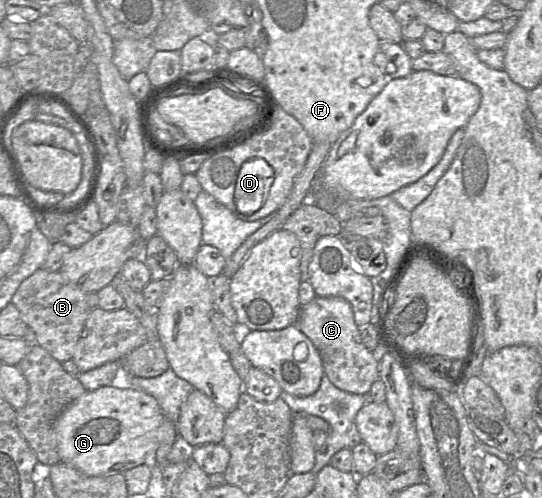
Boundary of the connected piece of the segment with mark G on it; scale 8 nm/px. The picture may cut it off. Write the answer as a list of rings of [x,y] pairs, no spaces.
[[[108,385],[86,391],[62,411],[55,423],[61,462],[87,476],[124,473],[144,464],[147,453],[157,450],[158,429],[164,418],[156,398],[141,389]]]

